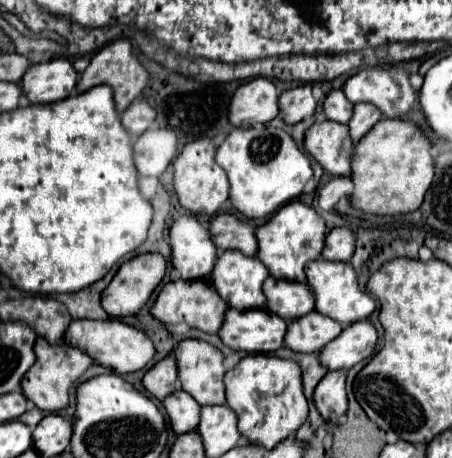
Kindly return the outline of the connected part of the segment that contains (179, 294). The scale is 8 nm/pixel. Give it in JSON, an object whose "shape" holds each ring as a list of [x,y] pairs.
{"shape":[[[176,280],[176,282],[168,282],[162,292],[158,294],[154,306],[152,306],[152,316],[158,318],[160,322],[164,322],[166,326],[178,324],[178,322],[186,322],[192,328],[198,328],[202,332],[210,332],[216,334],[224,322],[224,312],[228,310],[228,304],[218,296],[216,288],[212,292],[212,288],[208,286],[208,282],[204,280]]]}

